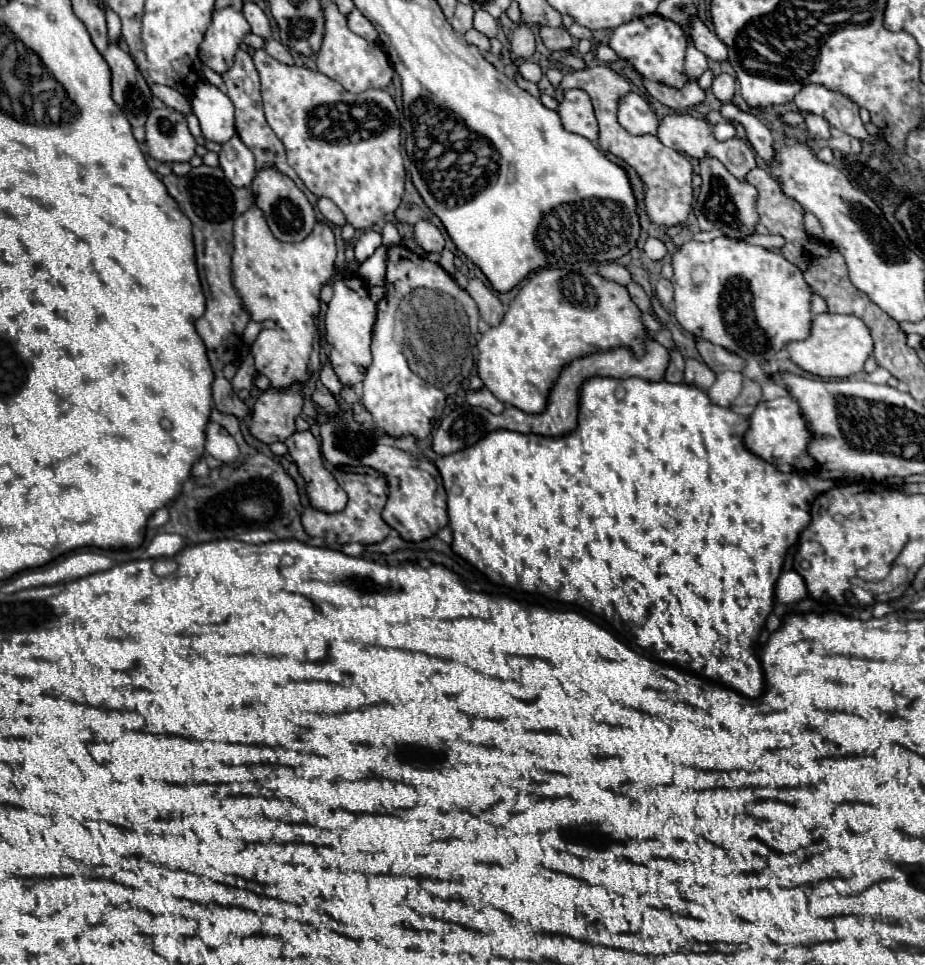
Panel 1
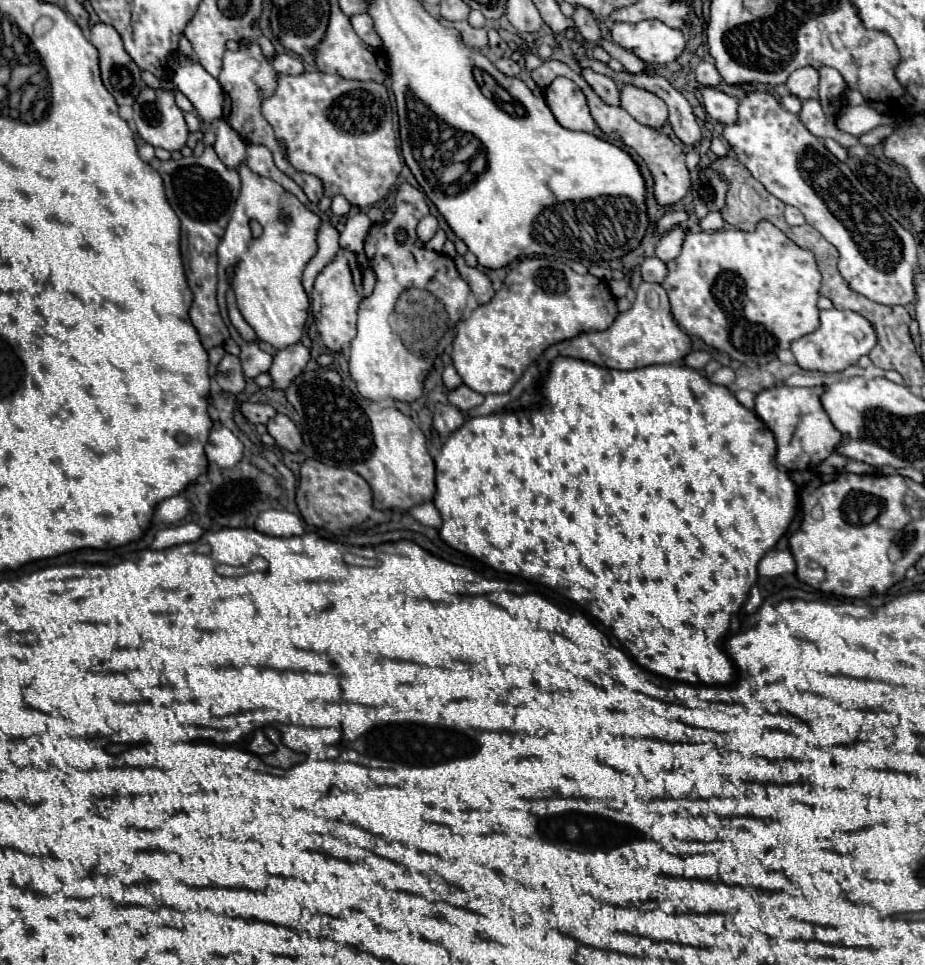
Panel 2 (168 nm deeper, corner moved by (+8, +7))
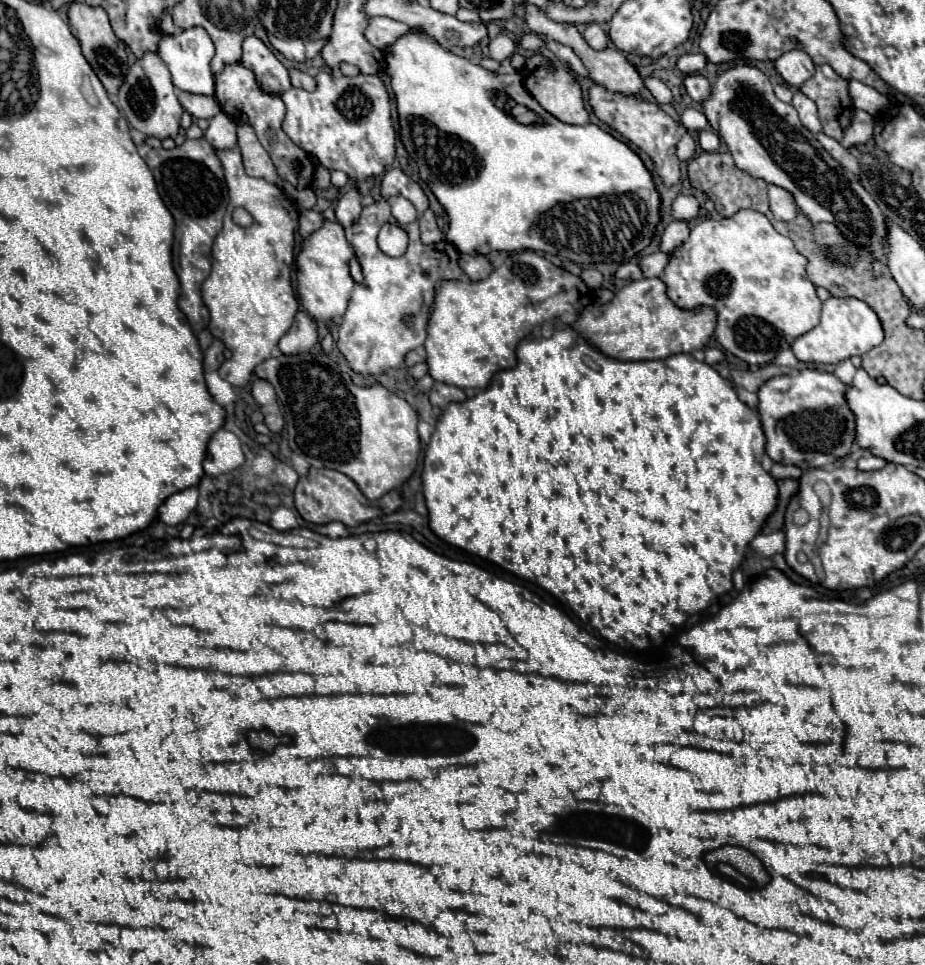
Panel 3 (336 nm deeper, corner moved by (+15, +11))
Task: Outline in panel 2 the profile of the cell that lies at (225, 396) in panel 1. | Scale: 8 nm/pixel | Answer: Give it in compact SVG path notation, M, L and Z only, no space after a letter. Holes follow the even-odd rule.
M241 403L241 413L247 421L251 423L267 423L271 417L277 415L277 411L271 405L263 405L263 403Z

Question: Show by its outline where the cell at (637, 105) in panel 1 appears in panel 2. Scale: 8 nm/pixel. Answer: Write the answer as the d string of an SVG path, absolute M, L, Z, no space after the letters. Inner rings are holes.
M583 69L581 75L585 77L585 81L593 87L593 91L607 103L607 105L619 105L619 85L605 75L599 75L591 69Z

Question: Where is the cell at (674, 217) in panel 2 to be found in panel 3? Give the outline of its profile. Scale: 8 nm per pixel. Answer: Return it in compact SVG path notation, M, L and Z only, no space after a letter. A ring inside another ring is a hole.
M678 195L676 201L674 201L674 207L672 207L674 217L680 219L680 221L690 221L690 219L694 219L694 217L698 215L698 211L700 211L700 205L698 205L696 197L692 197L692 195L690 195L690 197Z

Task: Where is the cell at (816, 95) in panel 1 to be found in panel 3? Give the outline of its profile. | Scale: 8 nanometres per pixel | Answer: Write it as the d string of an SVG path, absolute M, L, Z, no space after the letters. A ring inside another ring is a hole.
M792 49L782 53L774 61L774 65L782 75L782 79L792 87L800 87L814 73L814 63L808 57L808 53L804 53L802 49Z

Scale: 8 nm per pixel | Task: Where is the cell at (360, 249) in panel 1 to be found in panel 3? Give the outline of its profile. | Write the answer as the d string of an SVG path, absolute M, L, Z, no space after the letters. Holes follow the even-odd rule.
M350 189L338 199L336 219L342 227L350 227L358 221L360 211L362 211L362 197L360 197L358 189Z

